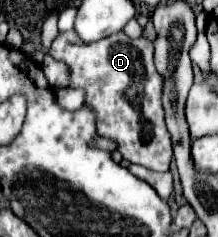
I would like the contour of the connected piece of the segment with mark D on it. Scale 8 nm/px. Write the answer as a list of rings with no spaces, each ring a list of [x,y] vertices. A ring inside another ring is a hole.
[[[75,30],[59,34],[53,44],[49,54],[55,60],[63,60],[71,68],[71,88],[83,88],[87,92],[85,104],[89,104],[97,112],[97,132],[105,138],[111,138],[117,142],[117,150],[123,154],[125,160],[131,164],[141,164],[149,170],[157,172],[167,172],[173,156],[171,148],[171,136],[167,134],[167,126],[163,120],[163,108],[161,108],[161,82],[159,82],[159,72],[155,70],[153,64],[153,42],[147,38],[137,38],[131,40],[123,32],[111,34],[99,42],[79,42]]]

